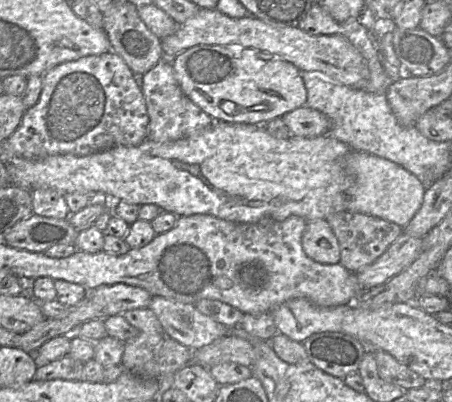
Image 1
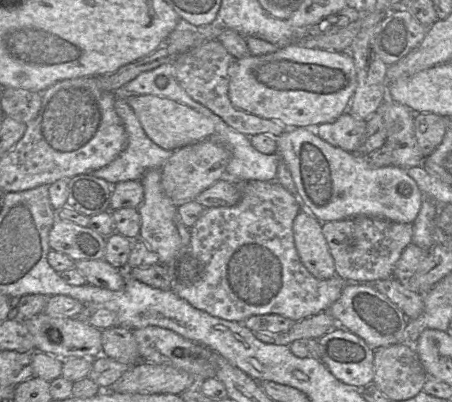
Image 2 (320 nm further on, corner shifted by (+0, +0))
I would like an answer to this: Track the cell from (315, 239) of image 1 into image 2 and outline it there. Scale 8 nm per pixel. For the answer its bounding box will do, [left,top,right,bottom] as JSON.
[293,211,335,279]

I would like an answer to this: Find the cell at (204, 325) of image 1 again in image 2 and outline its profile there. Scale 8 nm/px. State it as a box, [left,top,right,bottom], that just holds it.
[75,259,125,291]

